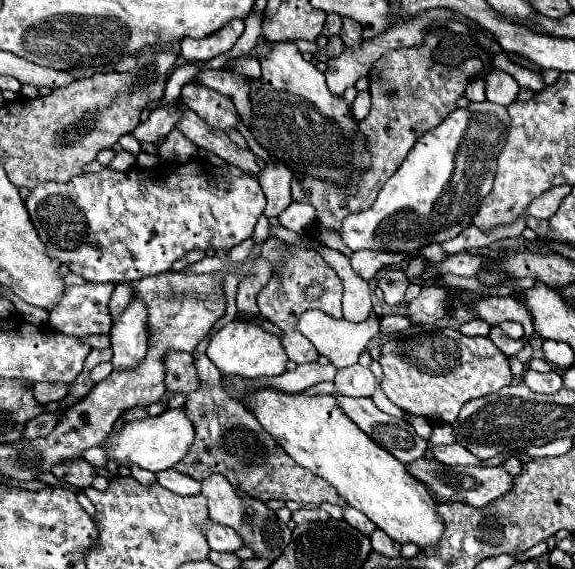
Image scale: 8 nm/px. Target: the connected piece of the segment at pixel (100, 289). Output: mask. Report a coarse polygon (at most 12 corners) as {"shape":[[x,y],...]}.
{"shape":[[112,284],[66,286],[50,326],[72,336],[108,334]]}

